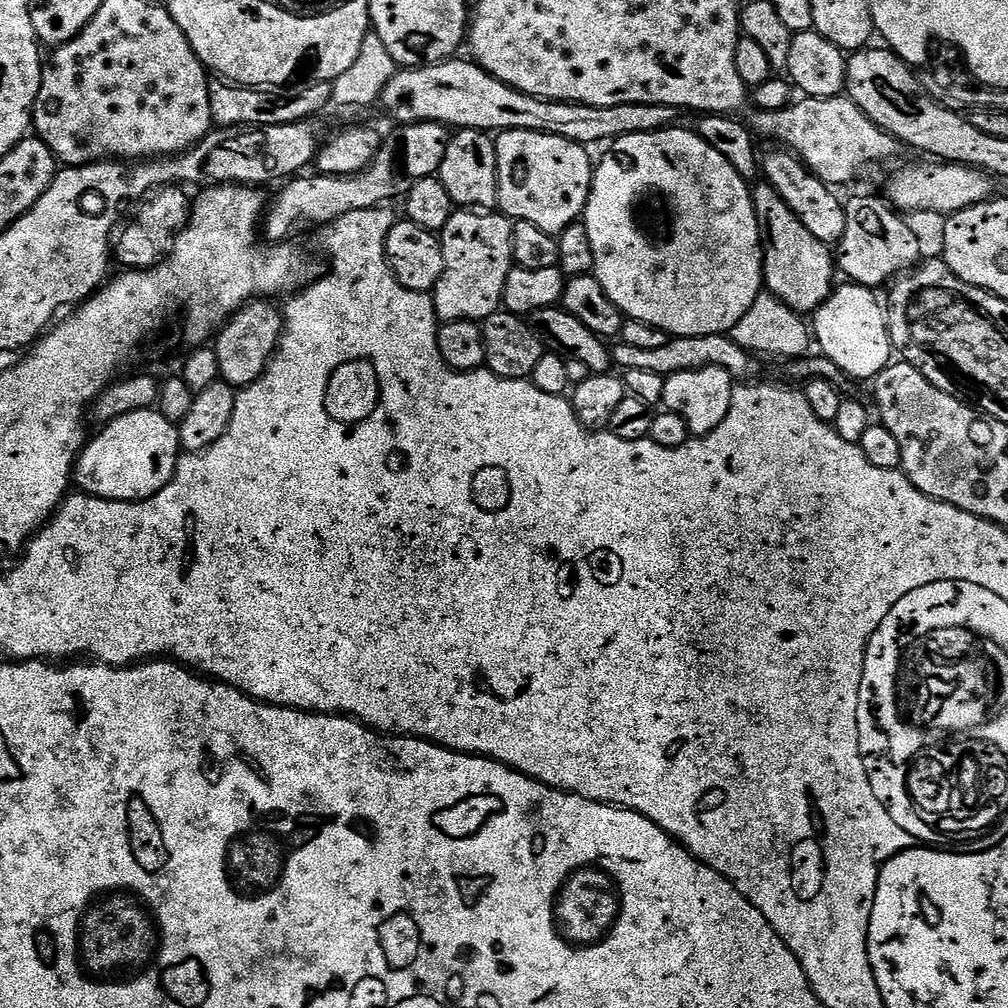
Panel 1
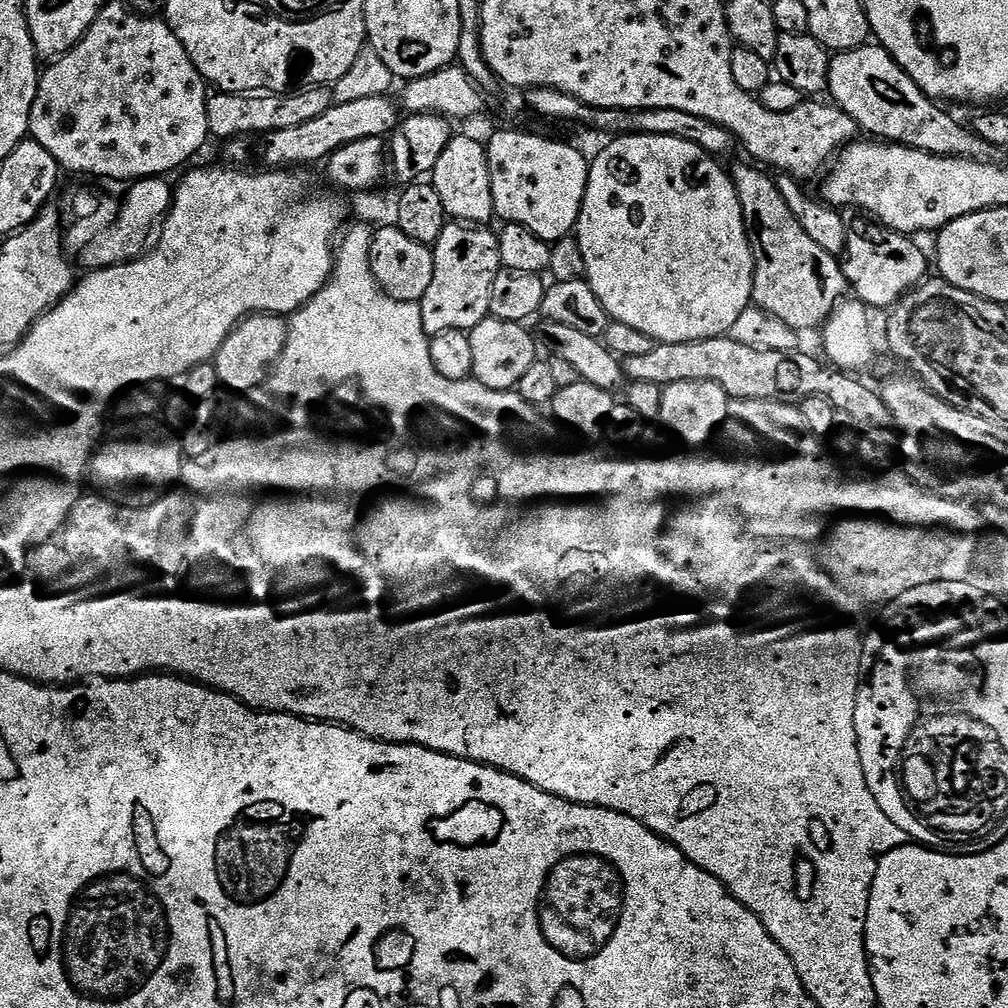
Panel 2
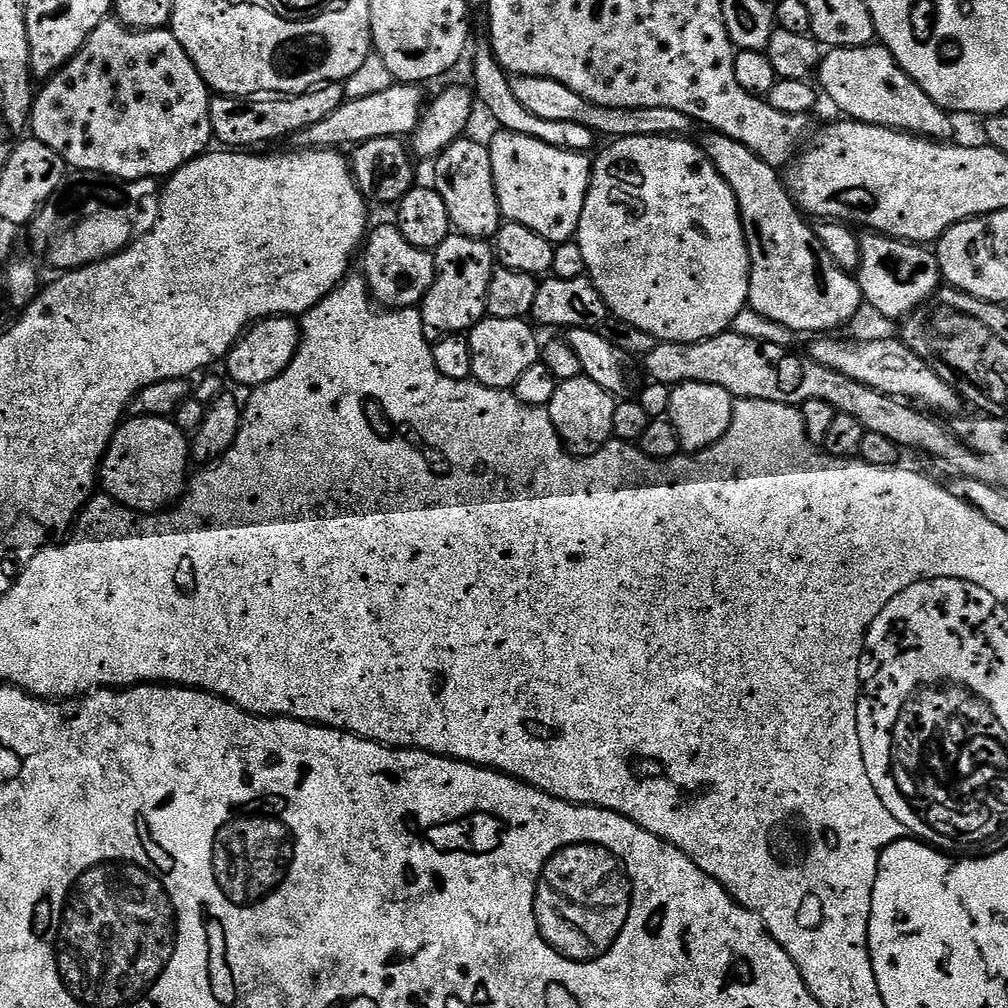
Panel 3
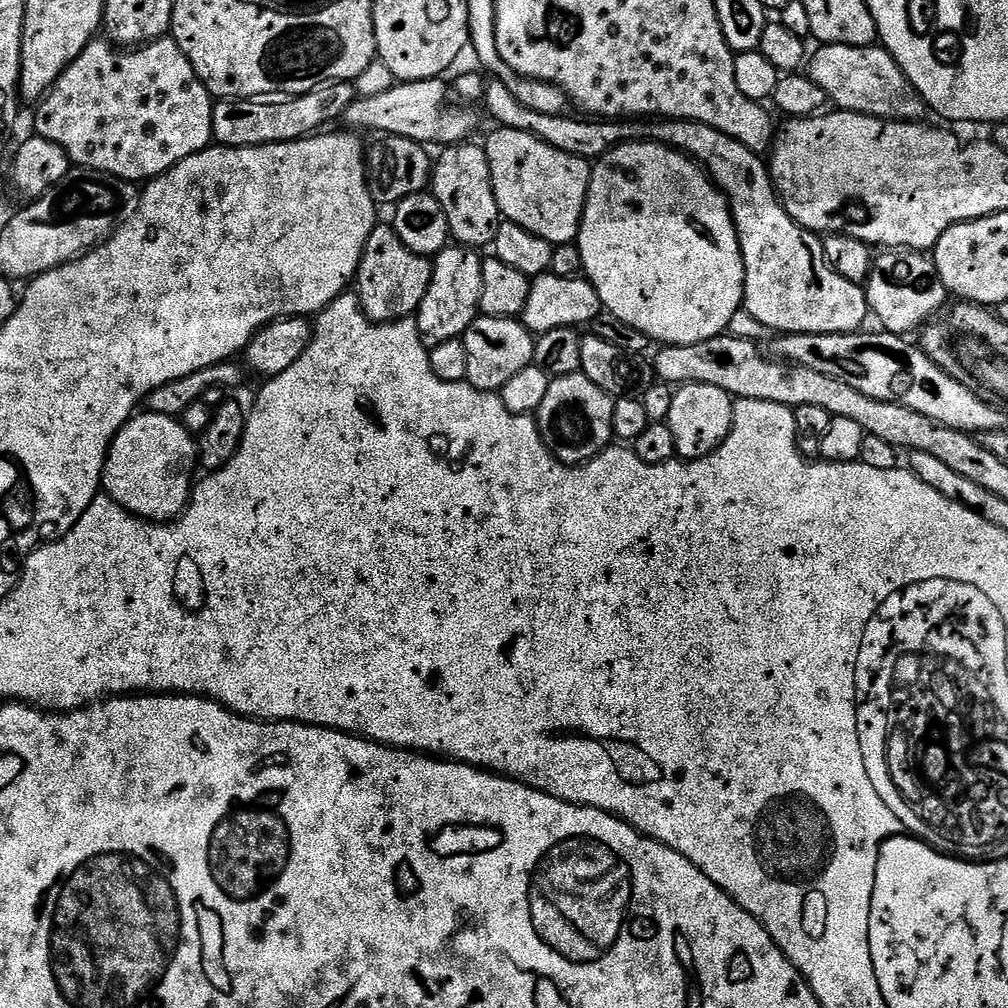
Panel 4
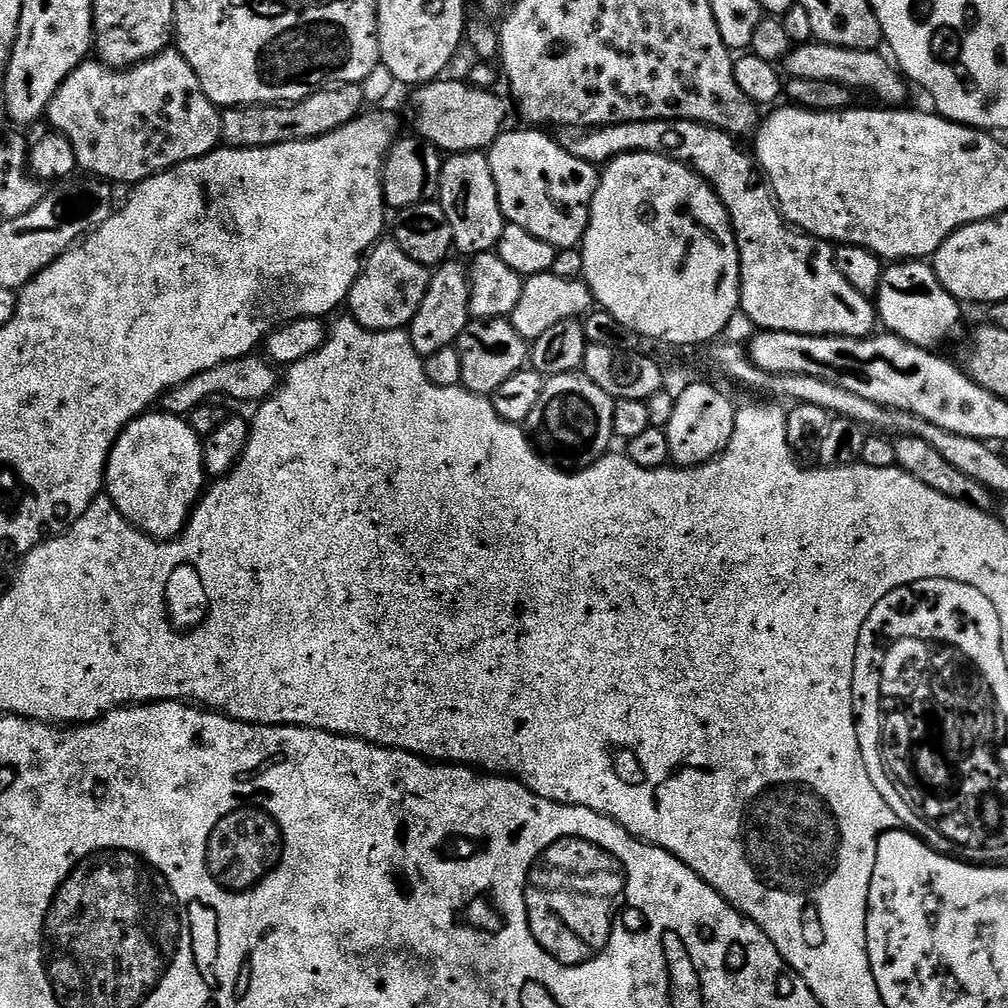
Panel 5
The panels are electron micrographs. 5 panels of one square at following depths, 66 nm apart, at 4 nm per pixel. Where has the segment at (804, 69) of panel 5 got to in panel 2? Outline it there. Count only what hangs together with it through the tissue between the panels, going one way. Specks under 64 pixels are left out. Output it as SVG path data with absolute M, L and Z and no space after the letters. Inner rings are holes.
M869 42L863 48L855 48L849 52L838 52L831 57L828 66L827 91L832 92L831 99L836 107L843 108L850 118L854 118L857 129L864 128L869 137L879 138L884 142L893 144L905 144L911 148L917 148L930 154L939 156L966 156L969 160L982 160L992 162L997 159L998 150L990 146L975 131L963 128L948 112L943 112L941 105L933 100L912 81L898 66L898 62L879 43Z

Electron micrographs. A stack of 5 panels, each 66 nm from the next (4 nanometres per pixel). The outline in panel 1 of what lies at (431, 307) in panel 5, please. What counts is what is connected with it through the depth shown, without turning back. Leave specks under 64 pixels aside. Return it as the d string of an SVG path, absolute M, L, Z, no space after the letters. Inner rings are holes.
M492 210L453 211L450 222L446 222L444 229L438 233L442 274L431 293L432 305L441 321L483 322L501 307L502 290L514 266L512 225L513 221L507 216Z

